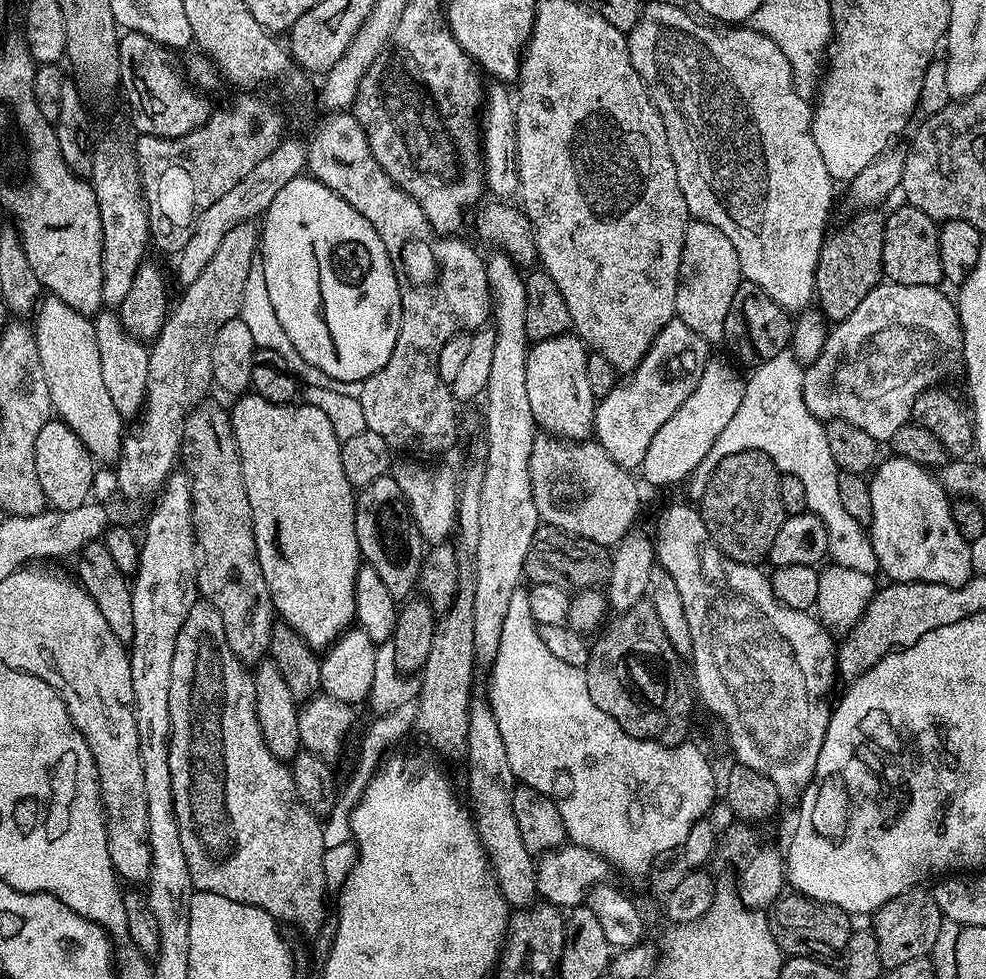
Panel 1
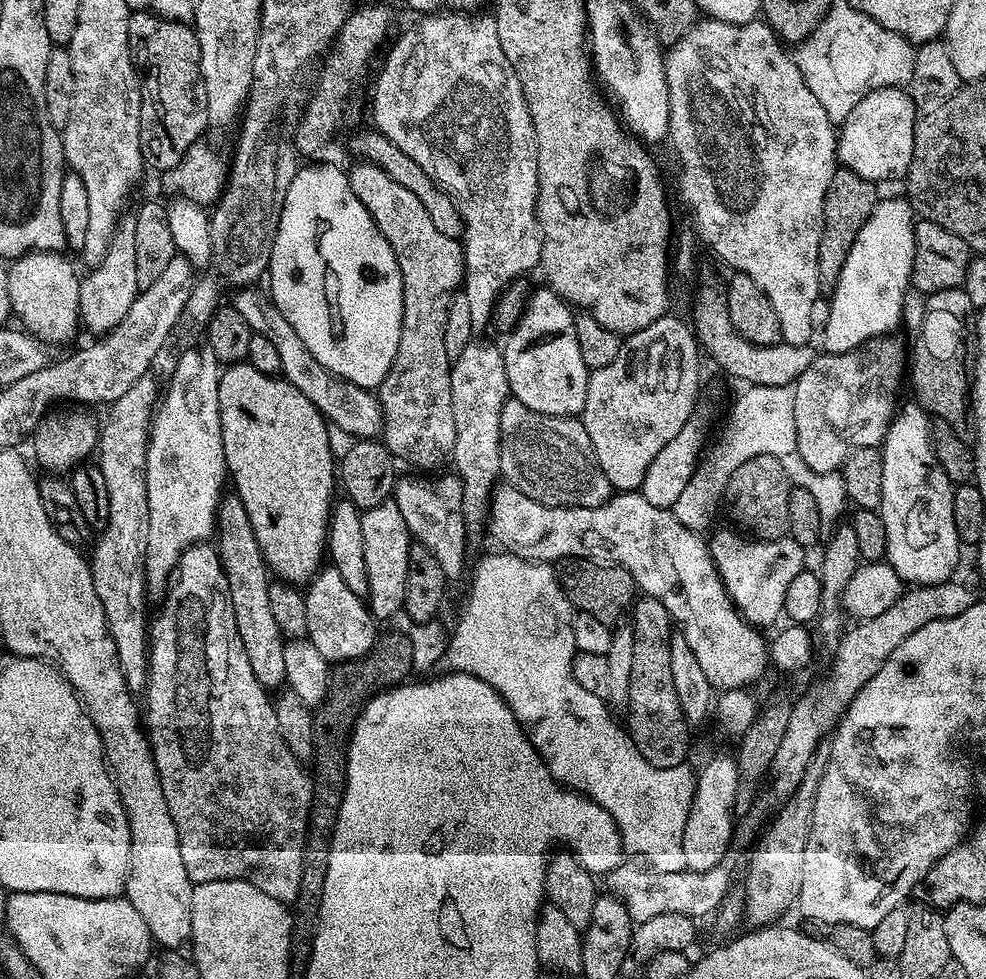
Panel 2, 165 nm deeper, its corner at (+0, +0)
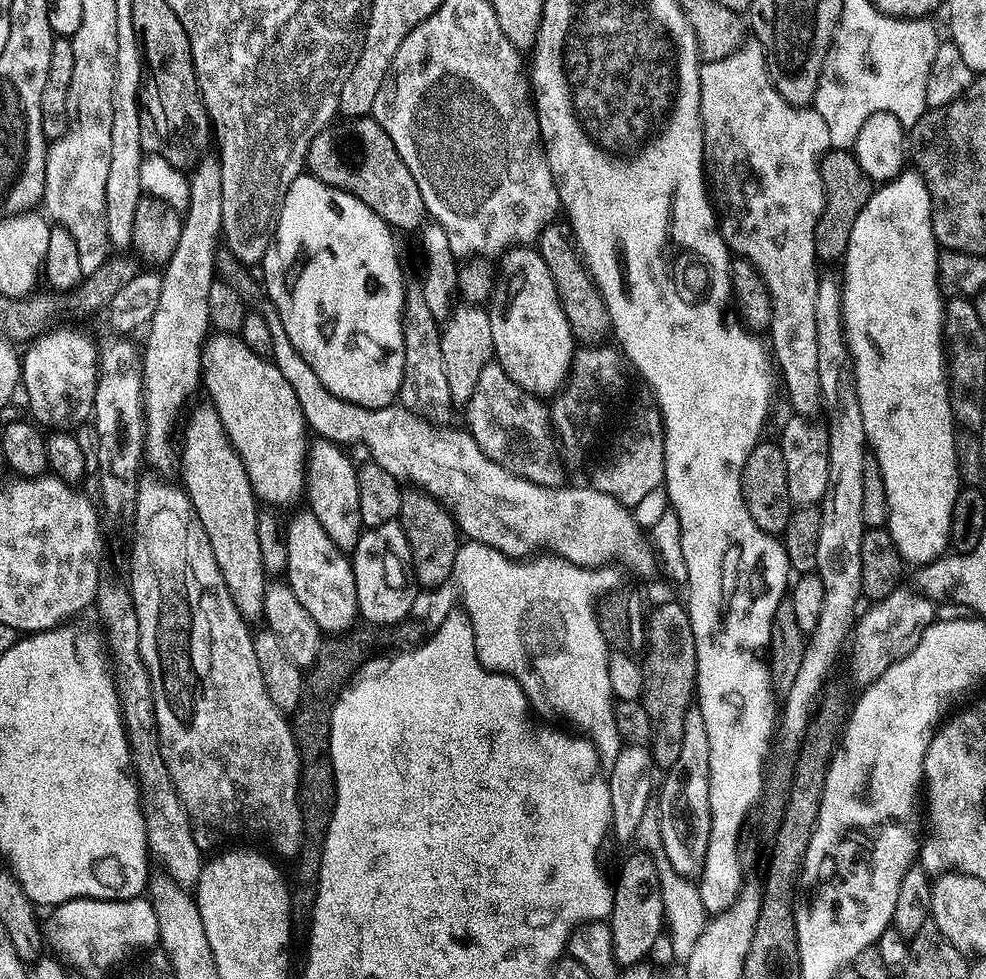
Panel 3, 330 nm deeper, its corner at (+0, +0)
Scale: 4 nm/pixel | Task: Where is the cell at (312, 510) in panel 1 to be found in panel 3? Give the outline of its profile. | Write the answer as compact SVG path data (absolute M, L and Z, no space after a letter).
M212 334L204 341L200 355L200 375L203 391L208 391L207 399L216 409L218 418L222 418L222 426L242 458L242 466L246 466L246 474L257 501L276 510L281 510L287 504L296 504L299 500L301 503L306 492L310 429L302 414L302 406L298 406L294 389L290 387L290 382L286 382L286 378L282 378L282 370L278 370L269 357L254 354L254 350L250 350L250 346L246 346L239 335Z

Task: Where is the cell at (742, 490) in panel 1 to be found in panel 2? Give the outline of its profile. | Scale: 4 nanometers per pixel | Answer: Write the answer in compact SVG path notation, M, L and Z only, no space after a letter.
M756 456L734 470L729 482L725 485L722 504L723 507L728 507L728 516L733 520L731 523L741 533L749 532L752 535L749 537L756 540L778 540L788 530L790 490L792 487L786 470L776 458Z

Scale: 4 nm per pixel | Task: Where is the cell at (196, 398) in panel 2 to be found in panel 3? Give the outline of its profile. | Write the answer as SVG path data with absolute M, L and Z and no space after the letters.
M205 154L195 168L191 169L190 202L182 218L182 234L178 246L168 264L163 265L160 281L162 295L158 298L158 310L154 310L147 325L148 341L142 352L142 383L144 385L144 454L147 463L152 463L157 473L168 474L178 464L178 448L172 445L172 435L176 432L176 423L180 420L180 411L189 407L188 399L201 387L200 355L204 341L210 335L208 315L210 314L210 286L217 279L216 253L222 240L222 170L220 158L216 154Z

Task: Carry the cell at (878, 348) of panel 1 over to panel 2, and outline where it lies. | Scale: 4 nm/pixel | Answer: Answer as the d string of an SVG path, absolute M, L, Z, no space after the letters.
M876 338L871 342L865 343L859 351L854 352L834 352L831 354L817 355L816 360L802 375L796 379L792 388L794 398L794 421L797 427L797 448L798 454L802 456L803 462L810 466L811 470L818 472L835 472L844 463L849 452L854 448L874 448L884 443L884 435L888 429L888 424L894 415L896 404L896 391L900 388L900 367L906 364L906 356L900 353L898 345L892 338Z

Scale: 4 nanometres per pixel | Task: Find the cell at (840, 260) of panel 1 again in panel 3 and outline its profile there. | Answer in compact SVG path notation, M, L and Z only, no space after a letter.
M832 148L824 153L820 160L820 173L824 183L824 209L818 218L818 226L814 230L814 250L817 261L821 265L843 261L846 250L850 246L850 234L854 231L854 222L858 222L858 214L870 202L874 191L874 182L862 170L851 151Z

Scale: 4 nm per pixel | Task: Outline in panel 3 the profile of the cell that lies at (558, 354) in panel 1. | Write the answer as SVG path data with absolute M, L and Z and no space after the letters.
M521 246L509 249L498 264L498 280L495 293L487 305L490 318L490 334L494 334L494 360L510 374L510 378L522 390L526 390L537 398L552 398L564 387L568 374L572 370L572 357L578 344L570 330L570 322L566 322L566 314L562 314L562 302L558 302L558 290L554 290L554 278L550 278L550 270L546 270L546 262L542 262L539 251L532 246Z

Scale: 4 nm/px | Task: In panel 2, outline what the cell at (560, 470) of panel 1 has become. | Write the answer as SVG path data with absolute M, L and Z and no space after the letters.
M514 398L502 406L500 475L526 498L551 508L597 508L614 495L612 484L598 466L583 419L538 414Z

